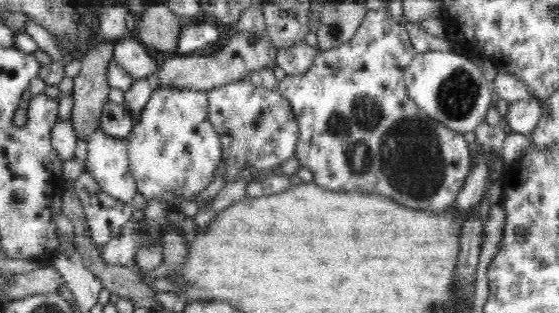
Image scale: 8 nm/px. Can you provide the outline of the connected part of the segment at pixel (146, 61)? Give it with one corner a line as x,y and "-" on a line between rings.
134,35
123,37
114,43
113,58
134,80
155,76
157,73
155,59
149,55
145,44

